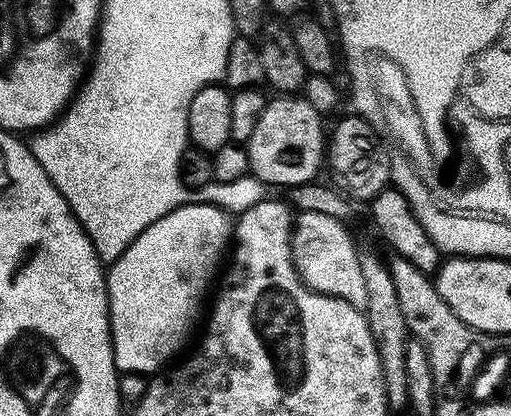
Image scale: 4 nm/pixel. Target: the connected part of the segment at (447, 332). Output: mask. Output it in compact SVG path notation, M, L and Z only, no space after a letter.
M396 255L388 258L391 279L395 279L395 292L399 295L399 303L403 310L403 319L407 319L410 334L418 341L424 341L425 350L433 364L433 378L435 381L445 381L449 377L449 369L457 362L457 357L465 353L465 345L469 345L470 325L463 323L447 303L443 303L443 295L439 295L436 284L430 274L419 271L411 263Z

